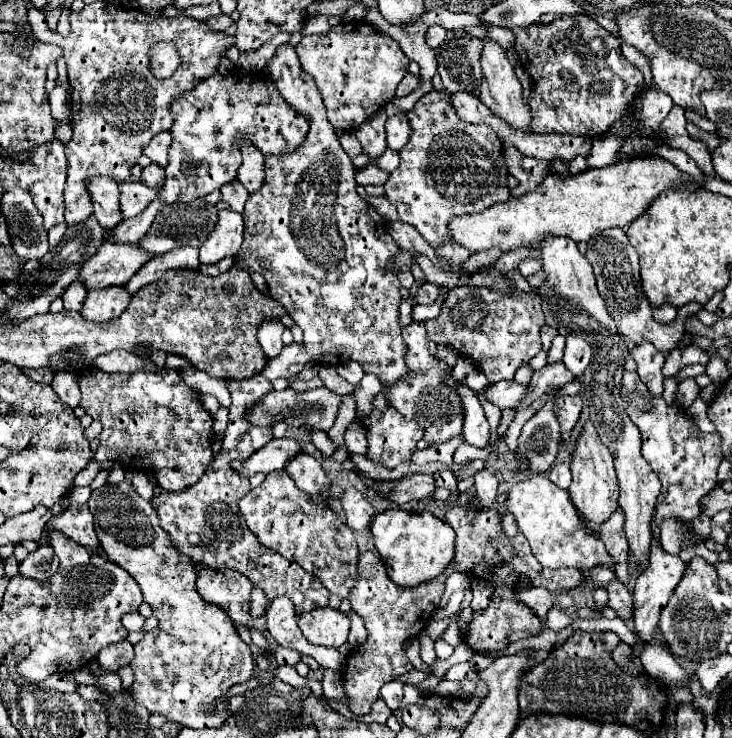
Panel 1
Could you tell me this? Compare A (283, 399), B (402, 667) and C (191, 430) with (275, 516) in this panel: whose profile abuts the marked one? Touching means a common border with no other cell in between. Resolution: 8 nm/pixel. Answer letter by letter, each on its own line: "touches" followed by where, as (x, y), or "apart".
A: apart
B: touches (356, 576)
C: apart

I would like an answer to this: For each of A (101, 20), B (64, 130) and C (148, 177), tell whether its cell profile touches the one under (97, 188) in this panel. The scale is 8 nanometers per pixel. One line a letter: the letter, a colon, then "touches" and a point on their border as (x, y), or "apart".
A: touches (89, 193)
B: apart
C: apart

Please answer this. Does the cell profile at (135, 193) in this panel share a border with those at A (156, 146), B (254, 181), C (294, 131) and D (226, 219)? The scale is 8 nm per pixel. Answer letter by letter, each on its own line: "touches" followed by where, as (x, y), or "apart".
A: apart
B: apart
C: touches (143, 209)
D: apart

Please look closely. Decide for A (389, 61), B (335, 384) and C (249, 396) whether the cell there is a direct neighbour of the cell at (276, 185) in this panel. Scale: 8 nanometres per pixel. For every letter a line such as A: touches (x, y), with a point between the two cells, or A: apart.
A: touches (316, 89)
B: touches (328, 364)
C: touches (265, 378)

